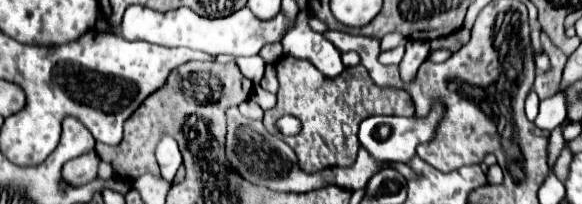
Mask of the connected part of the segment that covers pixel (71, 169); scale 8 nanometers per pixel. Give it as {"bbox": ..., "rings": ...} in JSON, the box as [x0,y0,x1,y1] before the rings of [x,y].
{"bbox":[64,151,100,185],"rings":[[[96,151],[80,155],[64,165],[64,179],[70,185],[90,183],[98,177],[98,165],[100,165],[100,157],[96,155]]]}

